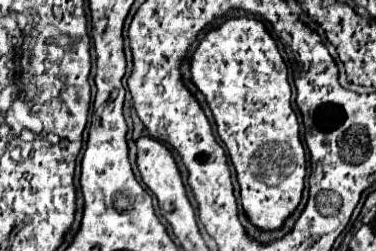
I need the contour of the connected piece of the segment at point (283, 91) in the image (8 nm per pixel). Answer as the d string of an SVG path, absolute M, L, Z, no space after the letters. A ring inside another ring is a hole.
M233 17L233 19L223 21L217 29L211 29L203 37L199 47L191 55L189 71L191 71L193 85L203 93L203 97L205 97L205 101L207 101L211 113L213 113L217 133L219 133L221 141L225 143L229 159L231 159L231 163L233 163L233 167L237 171L237 181L239 181L239 187L241 187L241 205L243 205L245 217L259 231L279 231L283 227L283 223L289 219L289 215L297 209L299 201L301 201L301 193L303 193L303 187L305 187L305 151L303 151L303 145L301 145L301 139L299 139L299 123L297 123L297 117L295 117L295 113L291 109L291 87L287 83L287 69L285 69L285 63L283 63L283 59L281 59L281 55L277 51L277 43L273 41L273 37L267 33L265 25L259 19L255 19L255 17Z

